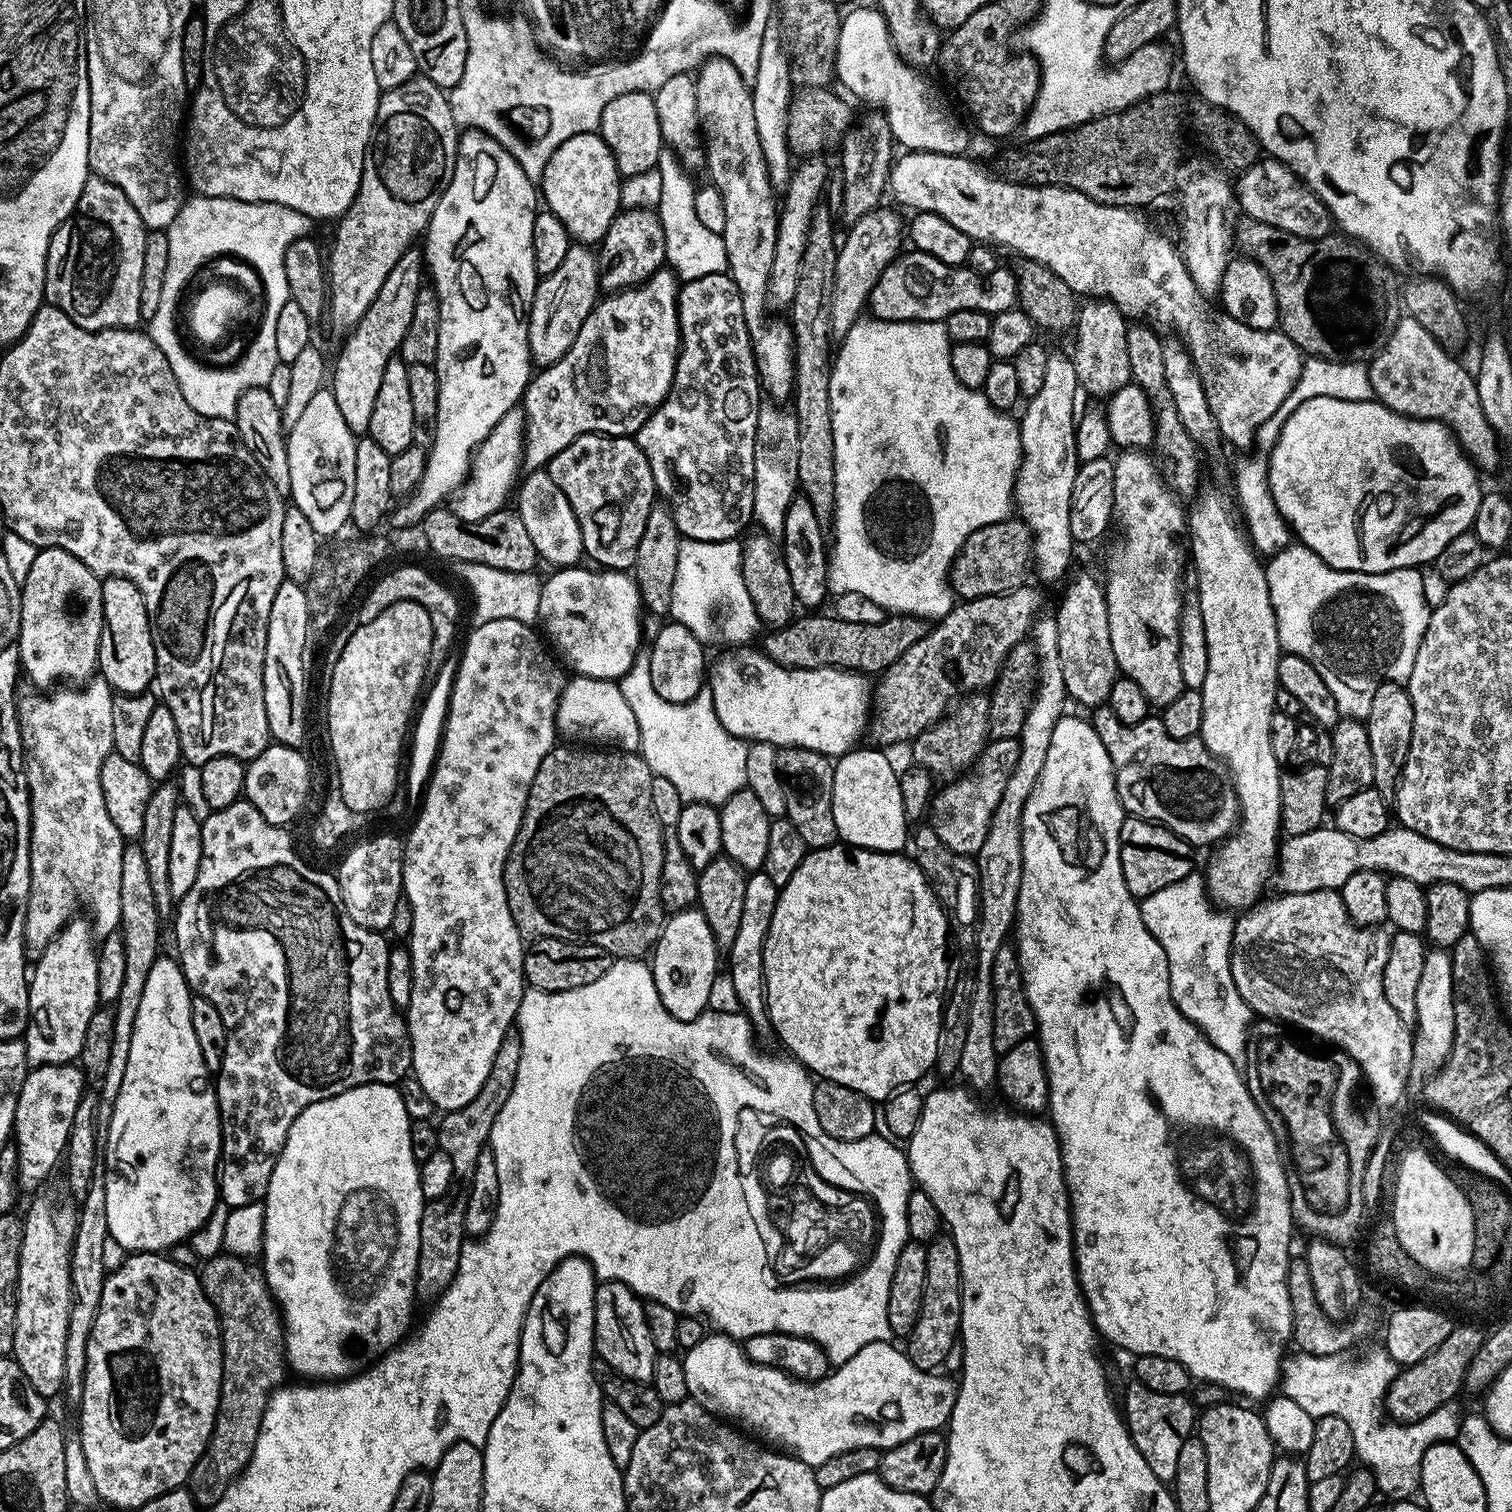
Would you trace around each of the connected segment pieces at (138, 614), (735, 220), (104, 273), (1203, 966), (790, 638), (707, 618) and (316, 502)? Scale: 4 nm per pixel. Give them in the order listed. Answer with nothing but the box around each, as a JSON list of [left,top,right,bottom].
[[98,576,156,696],[694,56,796,402],[44,174,149,332],[1139,870,1254,1065],[762,614,929,674],[670,539,762,646],[287,390,357,538]]

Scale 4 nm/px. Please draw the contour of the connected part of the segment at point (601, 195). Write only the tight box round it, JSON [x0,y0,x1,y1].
[538,132,622,246]

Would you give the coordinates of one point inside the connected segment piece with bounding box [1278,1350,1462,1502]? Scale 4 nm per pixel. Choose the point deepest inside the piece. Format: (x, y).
(1355, 1390)

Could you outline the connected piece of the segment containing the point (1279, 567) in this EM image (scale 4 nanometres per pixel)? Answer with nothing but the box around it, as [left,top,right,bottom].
[1267,542,1430,722]

